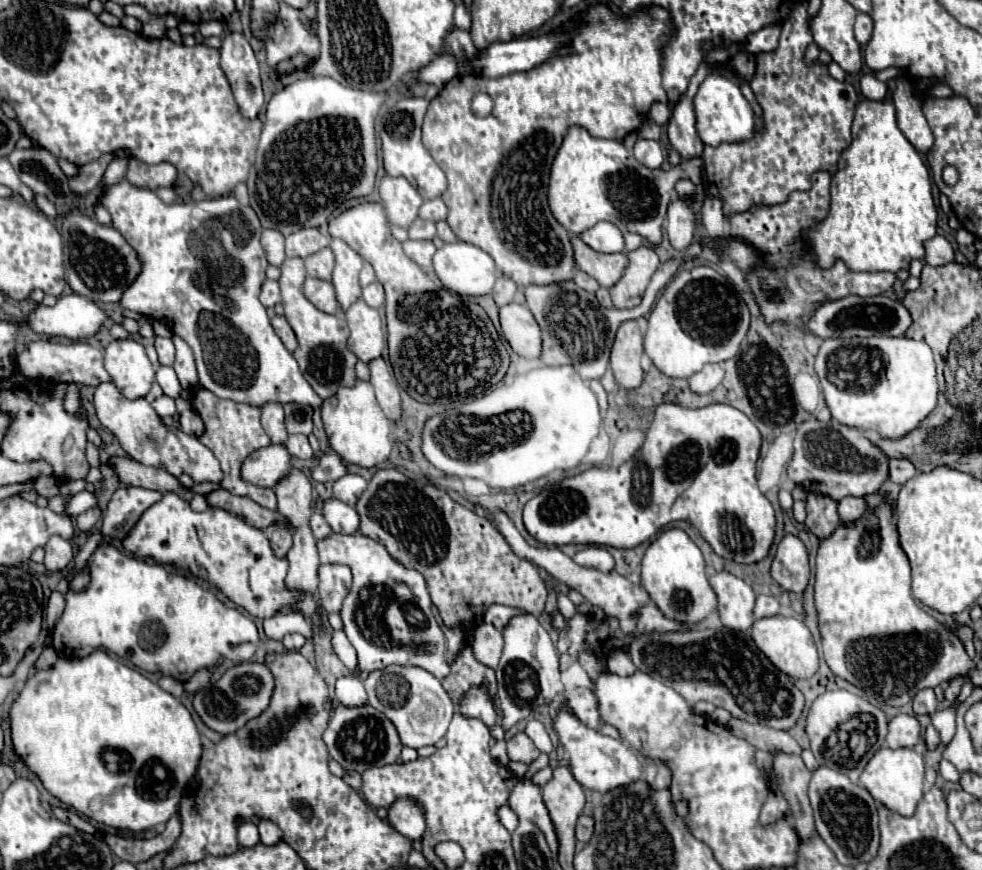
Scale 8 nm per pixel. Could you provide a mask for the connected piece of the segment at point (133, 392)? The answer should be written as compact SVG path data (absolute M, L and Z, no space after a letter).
M135 339L111 341L105 347L105 369L127 399L145 397L155 379L147 351Z

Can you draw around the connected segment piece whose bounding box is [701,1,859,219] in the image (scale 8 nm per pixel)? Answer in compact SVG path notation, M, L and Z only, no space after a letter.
M801 1L793 7L787 21L781 25L779 45L773 53L759 53L755 55L755 75L749 79L749 85L755 93L757 103L763 109L763 119L757 125L753 137L749 141L739 143L721 143L717 147L705 145L703 149L703 165L705 165L705 193L709 197L717 197L723 201L723 215L729 219L731 215L745 213L751 207L759 205L779 205L789 199L793 191L809 191L811 189L811 175L819 171L835 173L837 161L841 153L849 147L851 137L851 121L855 113L855 105L859 95L855 87L847 81L837 81L829 75L827 65L813 61L811 65L805 63L805 49L813 41L809 29L809 13L807 1Z

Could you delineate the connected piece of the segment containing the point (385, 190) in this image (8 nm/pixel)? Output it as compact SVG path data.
M385 175L379 185L379 195L383 199L389 223L403 229L407 229L417 219L419 207L423 205L423 197L405 177Z

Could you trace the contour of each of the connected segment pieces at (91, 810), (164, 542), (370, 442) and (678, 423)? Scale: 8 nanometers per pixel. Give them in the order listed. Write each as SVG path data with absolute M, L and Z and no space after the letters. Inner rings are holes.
M97 649L91 655L81 657L81 659L65 659L65 657L59 657L55 661L55 665L51 665L49 669L35 671L35 675L31 675L25 681L21 693L13 701L11 711L9 711L9 719L11 719L11 741L13 741L13 749L15 749L15 753L21 759L25 759L25 765L41 779L43 787L51 795L55 795L59 801L63 801L65 805L73 807L75 811L87 815L89 819L95 819L97 823L105 823L105 825L115 827L115 829L145 831L145 829L151 829L151 827L155 827L159 823L167 823L169 817L177 813L177 807L179 807L179 799L183 795L183 789L189 783L189 779L195 775L197 765L199 765L199 757L201 757L201 735L197 733L197 727L195 727L195 721L193 721L191 713L181 705L181 701L175 699L171 693L163 691L157 683L153 683L147 677L143 677L139 671L135 671L135 669L123 665L121 661L117 661L115 657L111 657L103 649ZM109 749L117 751L115 761L111 761L113 755L103 755Z
M165 493L161 501L141 515L137 525L125 537L123 549L135 557L149 557L163 565L175 565L205 579L237 607L243 607L249 615L259 619L273 617L285 609L301 611L311 619L319 605L317 597L297 595L285 587L287 561L273 555L267 537L259 529L223 509L209 507L203 513L195 513L189 503L175 493Z
M357 381L355 387L339 389L337 401L339 401L337 405L331 405L329 401L325 401L323 409L321 409L329 447L345 463L353 463L353 465L359 465L365 469L373 469L373 467L379 467L381 463L385 463L393 449L393 443L391 443L393 423L381 411L381 407L373 395L371 383Z
M663 403L655 409L645 443L633 459L611 469L591 467L575 477L547 487L531 501L527 501L523 509L523 523L527 521L527 531L545 545L605 545L631 549L651 539L667 523L689 519L689 523L699 529L701 537L713 547L717 555L735 563L757 563L767 557L775 537L775 511L757 487L759 449L759 429L745 413L731 405L717 403L703 409L687 409L681 405Z

